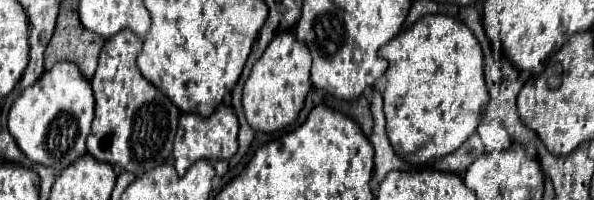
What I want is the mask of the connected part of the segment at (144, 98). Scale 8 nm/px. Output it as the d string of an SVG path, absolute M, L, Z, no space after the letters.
M120 30L106 40L96 74L90 80L96 98L96 116L92 134L86 140L88 152L96 160L118 164L136 176L142 176L172 156L172 142L180 118L180 110L170 98L150 84L138 70L136 56L140 48L142 40L130 30Z

